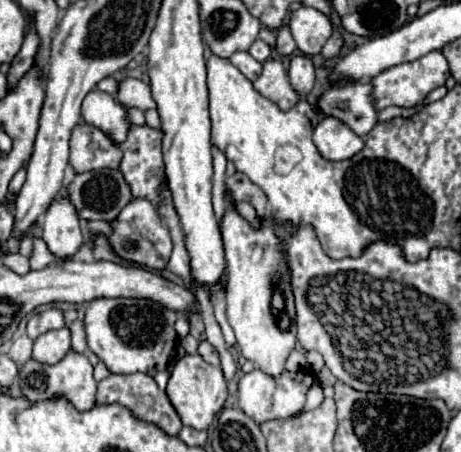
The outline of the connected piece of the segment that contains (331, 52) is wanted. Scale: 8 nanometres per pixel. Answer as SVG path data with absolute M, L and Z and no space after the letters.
M332 20L332 28L334 28L334 34L330 36L330 40L326 42L326 46L322 48L322 56L326 58L326 60L330 60L330 58L336 58L338 54L340 54L340 50L342 50L342 46L344 46L344 38L342 38L342 34L340 34L340 28L336 26L336 22Z

